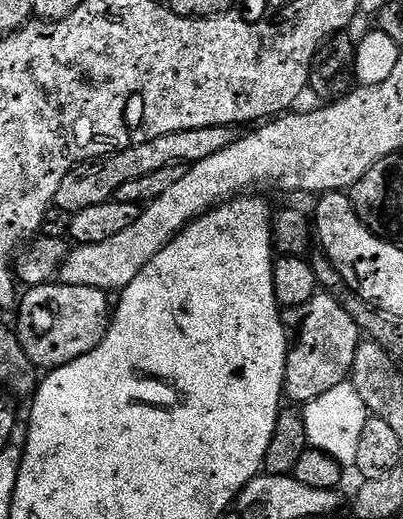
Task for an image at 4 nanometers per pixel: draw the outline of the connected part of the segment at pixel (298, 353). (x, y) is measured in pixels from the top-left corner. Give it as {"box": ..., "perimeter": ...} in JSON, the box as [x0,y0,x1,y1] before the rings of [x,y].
{"box":[283,294,363,406],"perimeter":[[[332,294],[312,296],[303,307],[288,309],[283,319],[291,333],[285,375],[285,396],[288,399],[293,399],[297,406],[304,406],[350,379],[355,354],[363,343],[363,333],[355,318],[343,310],[338,297]]]}

